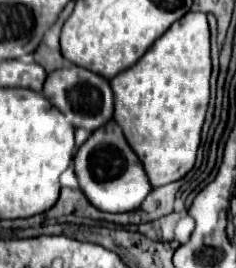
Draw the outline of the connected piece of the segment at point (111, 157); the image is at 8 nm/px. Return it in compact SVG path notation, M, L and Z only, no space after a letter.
M115 120L107 122L107 126L95 130L89 140L75 152L73 168L79 180L79 188L87 196L87 200L103 212L131 212L139 208L139 202L151 194L153 186L147 178L147 172L133 148L125 140L121 126Z

